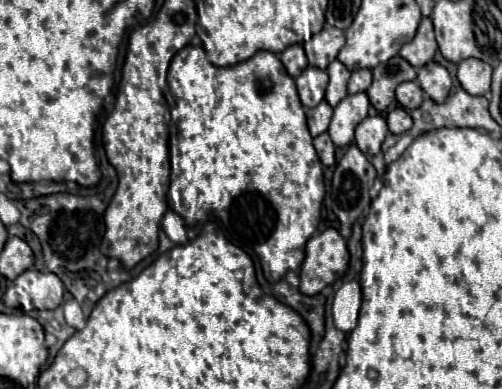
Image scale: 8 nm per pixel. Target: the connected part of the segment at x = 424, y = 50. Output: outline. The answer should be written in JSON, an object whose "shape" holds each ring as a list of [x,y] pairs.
{"shape":[[[422,17],[422,23],[416,31],[416,37],[400,49],[400,57],[404,57],[412,67],[422,67],[434,59],[438,45],[434,39],[434,29],[430,17]]]}

